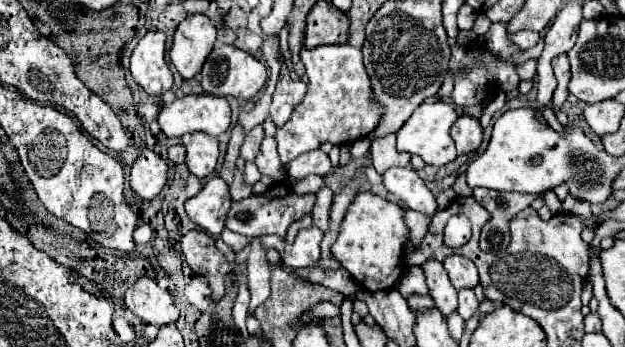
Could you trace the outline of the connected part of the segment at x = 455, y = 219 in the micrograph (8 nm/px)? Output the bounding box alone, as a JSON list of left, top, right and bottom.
[443,215,472,247]

